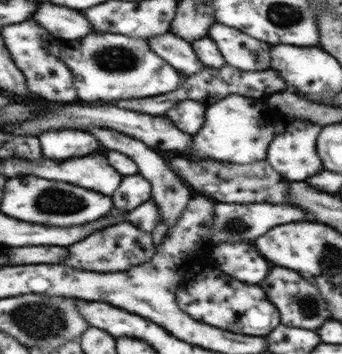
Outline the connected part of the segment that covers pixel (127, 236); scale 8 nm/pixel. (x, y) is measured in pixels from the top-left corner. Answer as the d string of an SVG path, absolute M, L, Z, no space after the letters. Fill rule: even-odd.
M119 223L113 225L111 229L105 229L105 233L93 233L87 241L79 241L79 245L73 245L69 249L69 257L67 261L63 261L63 265L73 265L77 269L91 269L91 271L125 271L131 265L141 265L149 261L156 252L154 248L152 235L149 235L140 227L135 227L131 223ZM105 257L105 261L103 261Z

